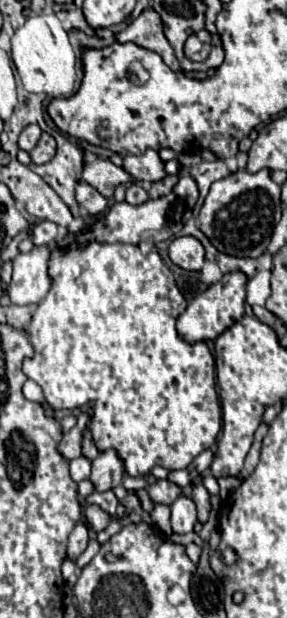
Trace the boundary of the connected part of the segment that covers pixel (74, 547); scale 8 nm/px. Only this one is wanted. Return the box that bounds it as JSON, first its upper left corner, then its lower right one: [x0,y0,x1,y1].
[67,521,89,561]

